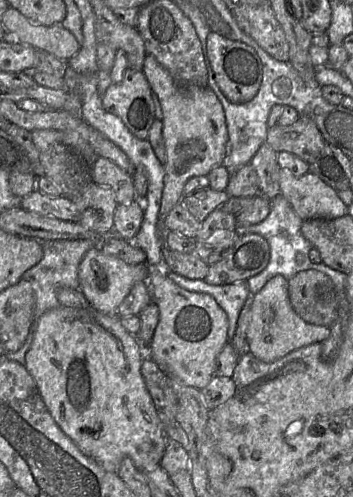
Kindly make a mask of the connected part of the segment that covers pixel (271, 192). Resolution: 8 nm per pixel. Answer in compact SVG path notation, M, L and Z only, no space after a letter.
M265 141L250 161L257 174L259 194L270 200L280 193L277 155Z

